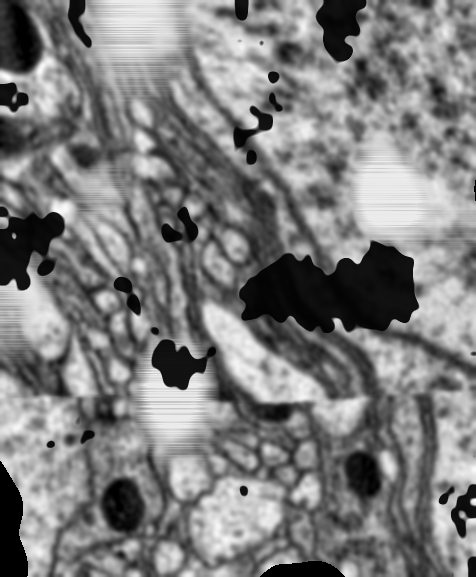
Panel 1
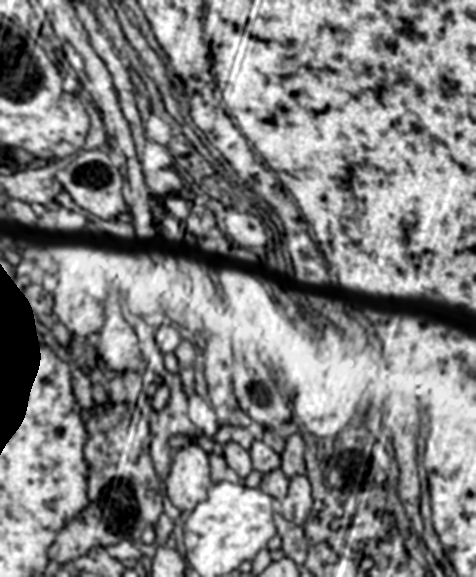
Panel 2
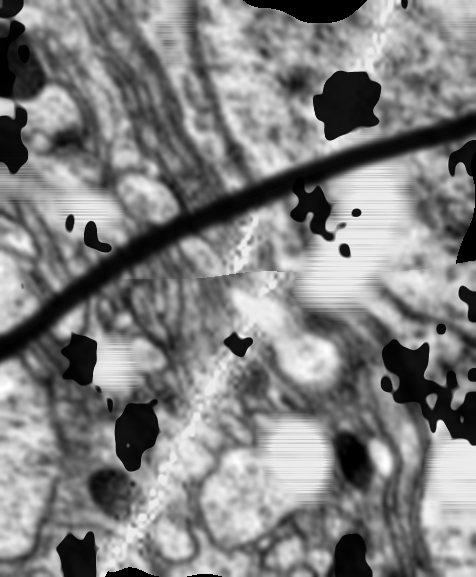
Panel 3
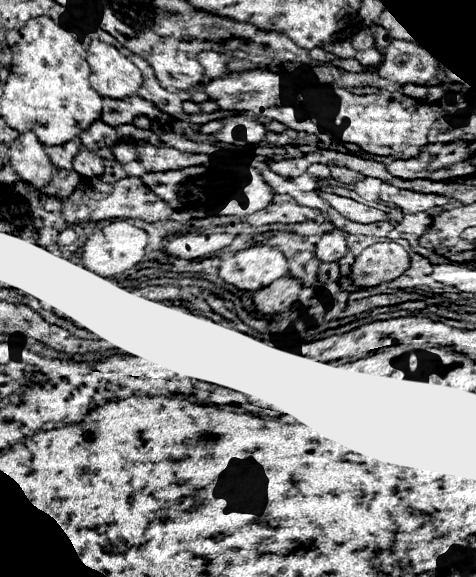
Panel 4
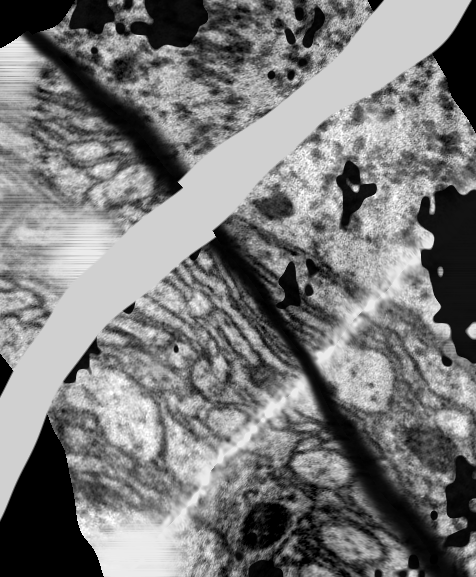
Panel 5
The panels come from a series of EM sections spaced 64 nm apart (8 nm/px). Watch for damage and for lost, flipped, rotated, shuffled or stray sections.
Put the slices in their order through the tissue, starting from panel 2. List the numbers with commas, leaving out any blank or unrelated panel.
2, 1, 5, 3, 4

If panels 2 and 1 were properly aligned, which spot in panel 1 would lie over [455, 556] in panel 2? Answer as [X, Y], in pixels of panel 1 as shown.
[457, 568]

